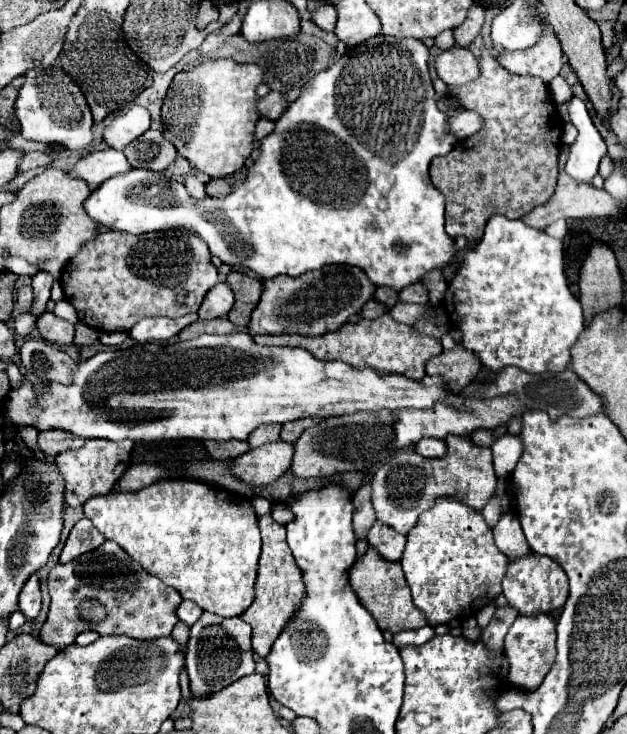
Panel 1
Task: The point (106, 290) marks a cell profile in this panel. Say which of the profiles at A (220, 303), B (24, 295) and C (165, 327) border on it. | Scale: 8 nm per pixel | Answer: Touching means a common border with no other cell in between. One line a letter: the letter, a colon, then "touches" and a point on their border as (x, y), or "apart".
A: touches (206, 293)
B: apart
C: touches (161, 316)

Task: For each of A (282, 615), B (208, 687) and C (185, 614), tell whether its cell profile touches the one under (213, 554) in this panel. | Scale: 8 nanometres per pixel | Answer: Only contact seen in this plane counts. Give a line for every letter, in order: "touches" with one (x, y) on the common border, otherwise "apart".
A: touches (257, 566)
B: touches (221, 615)
C: touches (195, 603)

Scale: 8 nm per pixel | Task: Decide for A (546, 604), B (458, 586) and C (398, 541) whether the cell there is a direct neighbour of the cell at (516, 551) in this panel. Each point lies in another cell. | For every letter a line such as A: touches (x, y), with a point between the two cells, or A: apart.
A: touches (520, 557)
B: touches (497, 546)
C: apart

